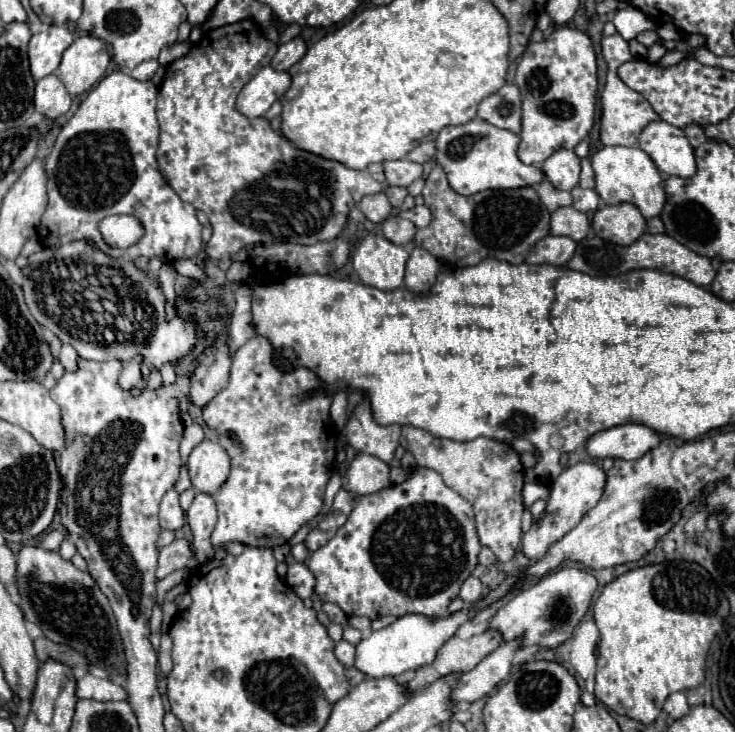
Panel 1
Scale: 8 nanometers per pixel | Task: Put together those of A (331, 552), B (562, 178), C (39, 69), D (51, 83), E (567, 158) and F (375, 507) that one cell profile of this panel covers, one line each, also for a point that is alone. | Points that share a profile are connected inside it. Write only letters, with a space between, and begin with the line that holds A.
A F
B E
C
D

